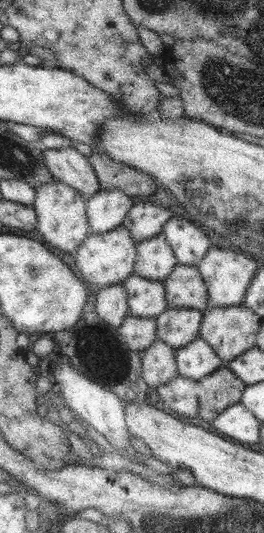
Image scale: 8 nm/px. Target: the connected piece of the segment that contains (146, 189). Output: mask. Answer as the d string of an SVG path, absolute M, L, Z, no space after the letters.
M95 151L88 159L104 190L118 189L129 197L150 196L163 190L149 174L140 172L127 164L116 162L100 151Z

